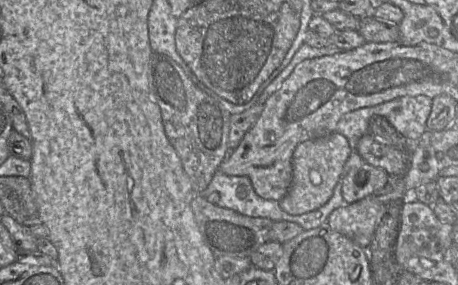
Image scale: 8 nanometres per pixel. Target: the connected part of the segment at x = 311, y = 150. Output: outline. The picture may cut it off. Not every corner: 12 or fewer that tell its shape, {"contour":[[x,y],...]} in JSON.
{"contour":[[338,132],[298,144],[280,201],[301,215],[326,204],[350,154]]}

